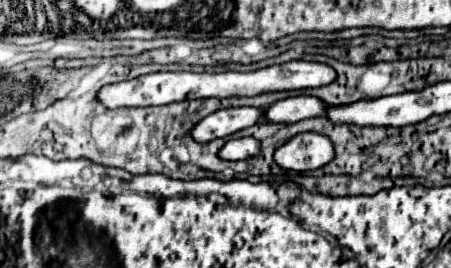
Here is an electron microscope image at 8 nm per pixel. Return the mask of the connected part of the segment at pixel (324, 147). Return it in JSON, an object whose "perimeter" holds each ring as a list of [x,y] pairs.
{"perimeter":[[[317,132],[297,134],[275,150],[275,162],[281,168],[295,172],[317,170],[331,162],[333,158],[335,158],[333,142]]]}

